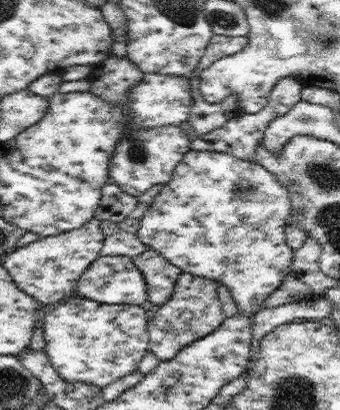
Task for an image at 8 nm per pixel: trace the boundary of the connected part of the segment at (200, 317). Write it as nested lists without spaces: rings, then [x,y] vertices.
[[[182,272],[178,276],[171,298],[155,311],[151,322],[149,320],[148,350],[160,361],[171,360],[182,348],[221,326],[227,318],[219,300],[220,285],[216,280]]]

